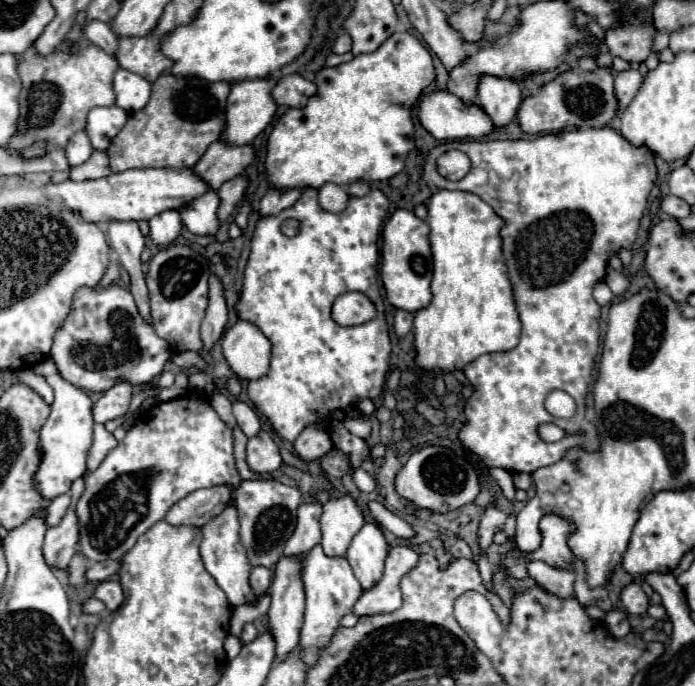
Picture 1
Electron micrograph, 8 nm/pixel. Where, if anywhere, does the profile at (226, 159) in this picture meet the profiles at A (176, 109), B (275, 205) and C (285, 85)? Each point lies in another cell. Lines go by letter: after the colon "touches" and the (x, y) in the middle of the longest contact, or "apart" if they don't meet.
A: touches (204, 152)
B: apart
C: apart

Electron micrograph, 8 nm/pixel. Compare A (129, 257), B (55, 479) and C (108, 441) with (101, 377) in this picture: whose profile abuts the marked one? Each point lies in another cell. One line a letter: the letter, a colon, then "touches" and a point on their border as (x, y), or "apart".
A: touches (137, 306)
B: touches (65, 378)
C: apart

